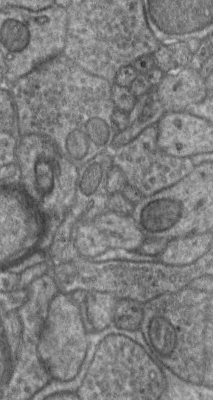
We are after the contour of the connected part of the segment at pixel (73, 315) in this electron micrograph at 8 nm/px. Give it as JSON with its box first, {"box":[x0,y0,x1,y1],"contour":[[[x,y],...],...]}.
{"box":[37,292,87,381],"contour":[[[58,292],[51,300],[37,348],[52,379],[60,381],[69,381],[77,375],[87,351],[86,330],[80,308],[69,295]]]}

